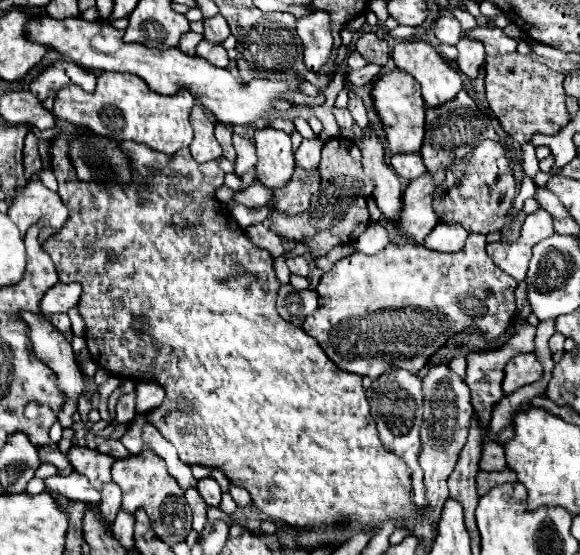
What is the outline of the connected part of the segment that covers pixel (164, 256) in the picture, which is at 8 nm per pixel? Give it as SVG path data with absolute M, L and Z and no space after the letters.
M58 134L56 140L50 146L52 156L52 170L58 180L58 194L68 204L70 216L60 232L50 236L44 242L44 250L50 254L52 262L56 264L60 282L80 282L82 284L82 296L78 302L78 310L86 322L86 346L92 354L92 360L96 360L98 366L108 370L114 376L124 376L132 380L156 380L166 390L166 398L160 404L160 408L150 410L148 420L160 430L160 434L174 444L178 450L178 456L186 464L200 464L208 468L222 470L228 480L236 486L244 486L252 502L258 506L258 510L274 520L288 524L296 530L320 530L320 528L338 528L338 526L358 526L364 530L380 530L386 522L394 522L396 528L404 528L412 534L412 530L424 522L424 514L420 514L420 508L412 500L412 478L410 470L404 468L404 462L390 454L384 444L378 438L378 430L374 424L374 418L370 414L370 406L366 402L366 394L362 388L362 376L340 370L330 358L324 354L324 350L318 346L312 336L308 336L302 328L292 326L290 322L284 322L276 312L276 292L280 288L278 278L274 276L272 268L272 256L254 246L252 240L248 240L246 232L236 224L236 220L228 214L222 214L220 202L214 198L214 190L224 184L224 172L220 170L218 162L204 162L198 164L188 148L178 150L172 156L166 156L162 152L156 152L148 146L136 144L136 142L122 142L122 150L130 156L132 164L132 184L128 186L112 186L112 188L100 188L94 182L82 182L76 178L76 172L68 158L68 140L72 136Z

